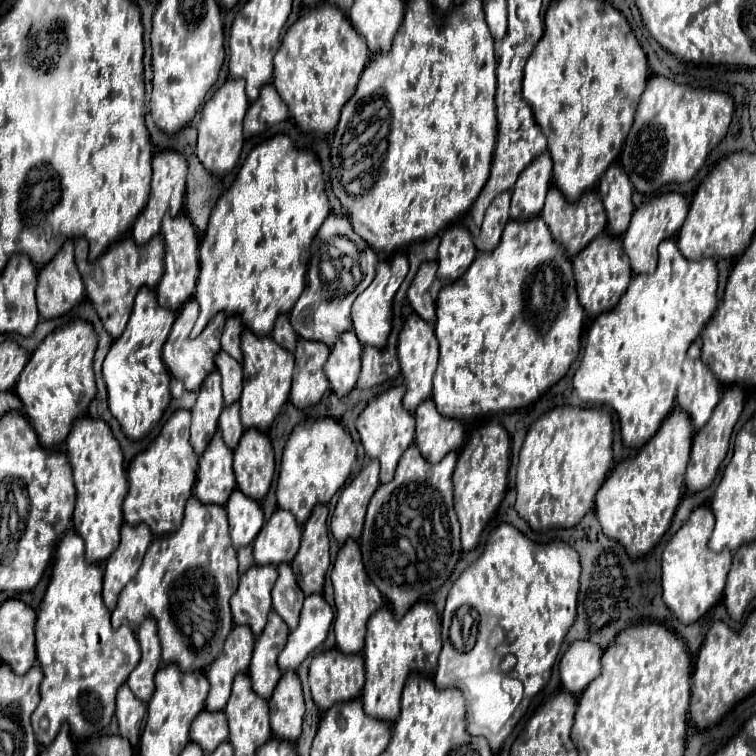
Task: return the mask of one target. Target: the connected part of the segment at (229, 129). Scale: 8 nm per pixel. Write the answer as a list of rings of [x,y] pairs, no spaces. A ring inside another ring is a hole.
[[[228,77],[226,83],[206,101],[204,109],[202,109],[202,119],[198,123],[198,159],[202,161],[202,165],[214,173],[214,175],[222,175],[228,173],[242,151],[244,145],[244,135],[242,135],[242,119],[244,113],[248,109],[248,97],[244,91],[244,81],[242,79],[232,79]]]

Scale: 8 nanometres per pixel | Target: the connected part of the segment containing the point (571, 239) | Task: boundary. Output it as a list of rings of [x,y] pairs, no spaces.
[[[550,187],[546,195],[546,205],[542,209],[542,219],[544,223],[548,223],[552,237],[566,247],[570,257],[580,253],[580,249],[584,249],[596,235],[606,229],[606,209],[596,191],[586,191],[578,201],[568,201],[558,187]]]

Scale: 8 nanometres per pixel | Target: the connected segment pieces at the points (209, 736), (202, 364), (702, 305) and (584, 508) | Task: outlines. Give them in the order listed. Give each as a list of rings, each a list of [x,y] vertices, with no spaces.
[[[200,711],[190,727],[190,741],[196,741],[204,753],[210,753],[228,739],[228,719],[224,711]]]
[[[190,299],[176,315],[176,321],[172,325],[170,337],[164,345],[164,363],[170,369],[170,373],[184,383],[184,387],[188,391],[196,391],[200,389],[202,381],[206,379],[206,375],[214,369],[214,357],[220,351],[220,335],[222,335],[222,327],[226,323],[226,313],[216,313],[216,317],[212,317],[212,321],[204,327],[204,331],[192,339],[190,331],[194,327],[194,321],[198,317],[198,303],[194,299]]]
[[[674,237],[664,239],[658,247],[658,253],[660,259],[656,271],[652,275],[634,275],[620,303],[612,311],[600,313],[596,317],[588,331],[584,357],[574,375],[574,391],[582,401],[606,403],[618,413],[624,445],[644,445],[656,433],[662,419],[674,409],[682,357],[718,307],[718,269],[714,259],[684,259]]]
[[[562,405],[540,415],[526,433],[516,471],[516,511],[536,531],[574,527],[594,509],[594,495],[612,469],[612,417],[600,409]]]

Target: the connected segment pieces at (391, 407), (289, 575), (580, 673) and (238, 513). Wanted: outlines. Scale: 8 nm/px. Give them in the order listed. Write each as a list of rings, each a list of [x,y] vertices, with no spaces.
[[[402,385],[384,391],[382,395],[378,395],[374,401],[370,401],[366,405],[366,409],[360,413],[360,417],[356,421],[356,429],[360,433],[360,441],[362,441],[362,445],[366,449],[366,455],[370,459],[380,461],[380,481],[382,483],[392,481],[402,453],[408,449],[408,445],[414,443],[414,425],[416,423],[414,423],[412,413],[408,413],[402,407],[404,391],[406,389]]]
[[[282,563],[276,569],[278,569],[278,579],[272,589],[272,605],[274,605],[276,613],[286,621],[286,625],[290,629],[294,629],[300,609],[302,609],[304,593],[300,591],[300,587],[296,583],[296,575],[292,573],[288,563]]]
[[[588,639],[570,643],[558,665],[564,691],[580,695],[586,685],[600,675],[600,657],[602,649]]]
[[[234,489],[226,503],[226,511],[228,511],[232,545],[236,549],[250,545],[264,525],[264,515],[260,511],[258,501],[240,493],[240,489]]]

